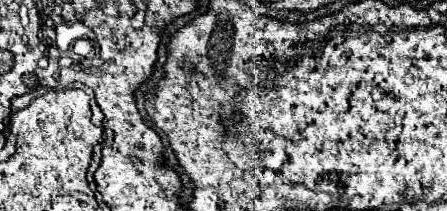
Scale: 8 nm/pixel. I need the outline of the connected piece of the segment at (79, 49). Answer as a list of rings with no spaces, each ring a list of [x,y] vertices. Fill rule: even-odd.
[[[81,38],[76,40],[74,44],[74,53],[82,58],[87,58],[94,53],[94,47],[92,47],[92,43],[88,42],[88,38]]]

